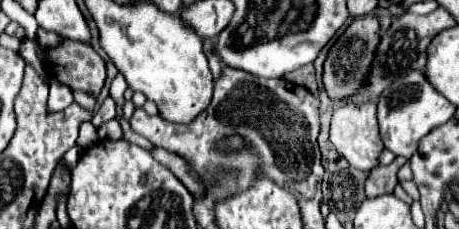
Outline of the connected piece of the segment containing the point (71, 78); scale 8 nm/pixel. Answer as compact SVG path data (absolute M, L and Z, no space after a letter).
M63 41L57 49L47 51L45 69L71 89L99 95L107 77L105 59L81 41Z

